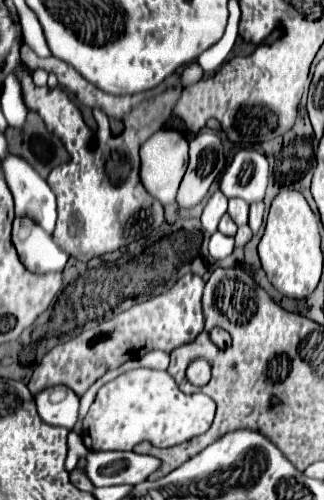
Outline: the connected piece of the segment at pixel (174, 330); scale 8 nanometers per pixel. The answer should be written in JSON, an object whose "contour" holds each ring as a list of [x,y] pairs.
{"contour":[[[186,274],[168,292],[150,296],[132,306],[130,310],[116,314],[112,320],[102,322],[98,328],[86,330],[76,338],[72,338],[70,342],[54,346],[34,368],[28,390],[32,394],[38,394],[44,388],[64,384],[72,388],[78,396],[82,396],[104,372],[118,368],[126,360],[138,358],[140,350],[142,354],[150,350],[172,352],[174,348],[192,342],[204,328],[202,302],[200,302],[202,290],[204,280],[196,274]]]}

